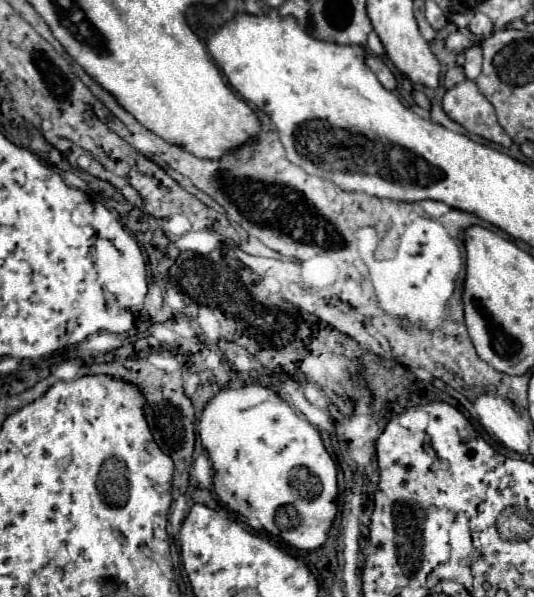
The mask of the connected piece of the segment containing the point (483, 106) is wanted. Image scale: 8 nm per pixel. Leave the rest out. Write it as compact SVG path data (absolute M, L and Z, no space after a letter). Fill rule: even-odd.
M464 80L446 90L442 106L444 112L454 122L462 124L468 132L506 148L512 144L512 138L508 138L508 134L496 120L494 106L480 94L474 80Z

